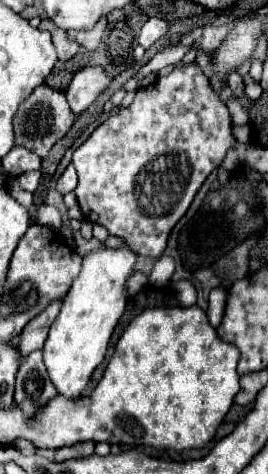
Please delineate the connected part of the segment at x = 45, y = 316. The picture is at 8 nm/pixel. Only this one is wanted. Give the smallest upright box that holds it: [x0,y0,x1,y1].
[19,301,61,359]

